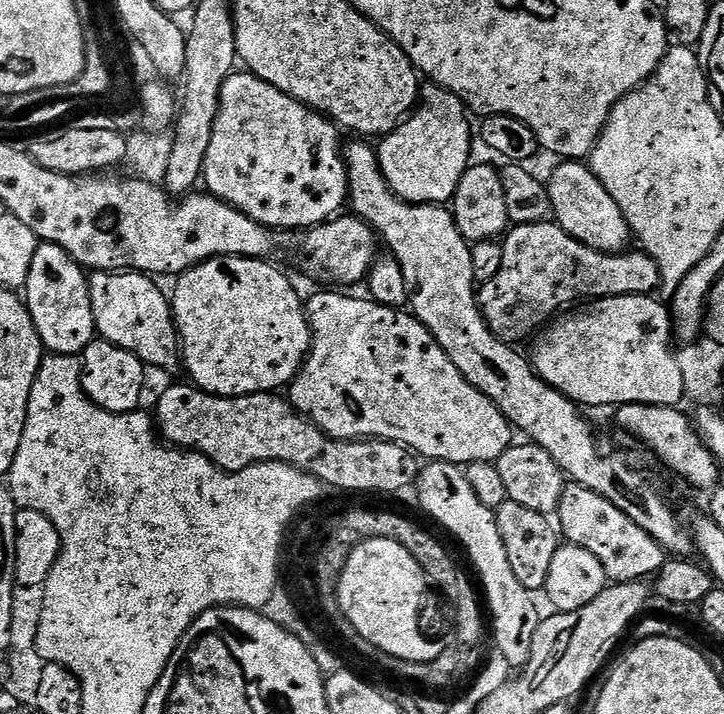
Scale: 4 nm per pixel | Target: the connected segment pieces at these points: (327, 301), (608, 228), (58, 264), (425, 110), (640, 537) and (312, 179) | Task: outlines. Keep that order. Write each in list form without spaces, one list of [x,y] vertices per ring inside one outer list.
[[[340,290],[332,291],[336,292],[316,292],[306,300],[312,344],[308,347],[308,357],[304,360],[304,365],[300,367],[300,372],[292,379],[286,392],[287,399],[300,415],[308,417],[313,424],[317,424],[326,435],[332,436],[335,440],[371,440],[373,438],[391,440],[393,444],[403,444],[417,457],[428,462],[441,460],[461,466],[487,464],[496,461],[504,451],[512,447],[514,429],[505,416],[500,413],[498,406],[494,406],[494,402],[490,402],[490,398],[486,398],[486,394],[482,394],[474,386],[470,386],[470,382],[466,382],[466,378],[462,378],[458,366],[454,366],[454,362],[450,362],[450,358],[442,350],[442,346],[438,346],[438,342],[430,334],[430,330],[426,330],[426,326],[422,326],[422,322],[418,322],[411,311],[388,308],[371,298],[359,300],[356,296],[343,296],[340,293],[343,291]]]
[[[560,162],[557,164],[560,165],[553,170],[552,177],[546,180],[551,215],[554,217],[555,223],[559,224],[560,229],[566,234],[570,234],[578,242],[582,242],[594,250],[613,254],[623,253],[629,247],[630,233],[622,210],[618,210],[618,202],[614,202],[614,198],[610,198],[610,194],[606,194],[606,186],[602,186],[602,182],[598,182],[598,178],[593,174],[587,163]]]
[[[37,243],[29,274],[22,287],[22,296],[40,335],[40,341],[49,353],[79,357],[86,350],[86,346],[97,339],[89,283],[85,269],[70,254],[66,254],[62,246]]]
[[[428,82],[421,87],[420,98],[410,115],[401,120],[400,125],[379,141],[376,148],[376,157],[380,163],[382,174],[390,186],[390,190],[399,200],[411,204],[438,204],[447,205],[456,196],[458,182],[462,174],[470,166],[468,155],[474,144],[474,128],[468,125],[469,109],[455,94],[437,84]]]
[[[569,483],[565,487],[560,499],[559,516],[558,528],[563,539],[590,550],[590,554],[602,562],[602,570],[606,570],[609,581],[631,584],[633,580],[655,577],[666,563],[664,547],[654,537],[642,530],[634,518],[626,518],[614,502],[602,498],[602,494],[594,494],[594,490],[586,486]]]
[[[236,70],[231,75],[228,75],[225,84],[221,88],[220,109],[217,112],[217,120],[214,122],[213,138],[210,140],[209,153],[206,154],[205,158],[203,183],[208,183],[206,188],[211,195],[218,197],[219,200],[225,200],[227,204],[233,204],[250,218],[254,218],[260,224],[265,224],[267,228],[275,228],[277,230],[297,230],[296,228],[307,230],[315,228],[316,225],[333,219],[343,209],[340,208],[343,204],[345,207],[348,200],[348,166],[345,153],[342,151],[342,144],[340,148],[340,135],[342,135],[341,129],[333,121],[329,120],[327,116],[315,112],[313,108],[307,108],[305,104],[298,103],[293,96],[282,94],[282,90],[270,86],[270,82],[252,75],[251,72]]]

